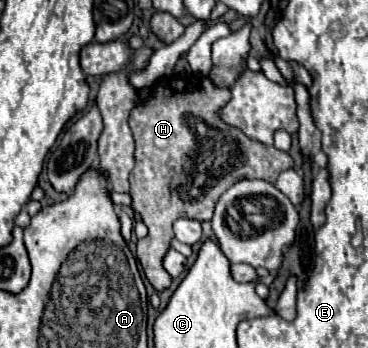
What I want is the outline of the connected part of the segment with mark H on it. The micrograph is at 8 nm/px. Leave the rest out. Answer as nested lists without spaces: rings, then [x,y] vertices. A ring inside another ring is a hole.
[[[197,77],[197,79],[167,79],[161,85],[157,85],[159,93],[153,93],[149,103],[139,103],[131,111],[129,127],[135,137],[135,167],[129,175],[131,183],[131,209],[135,209],[143,223],[147,225],[149,233],[145,239],[139,239],[136,244],[136,258],[149,283],[163,291],[171,285],[171,275],[163,269],[161,259],[169,249],[169,241],[173,239],[173,221],[177,217],[189,217],[197,221],[209,221],[213,217],[213,209],[219,203],[221,195],[233,187],[241,179],[265,179],[269,183],[275,183],[281,171],[293,167],[293,159],[289,153],[281,153],[275,147],[267,147],[263,143],[257,143],[249,137],[245,137],[239,129],[233,129],[225,125],[217,117],[217,109],[229,101],[231,91],[227,87],[217,87],[209,77]]]

